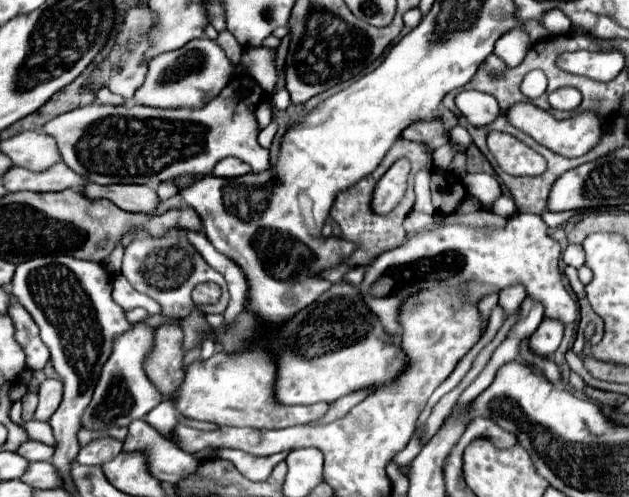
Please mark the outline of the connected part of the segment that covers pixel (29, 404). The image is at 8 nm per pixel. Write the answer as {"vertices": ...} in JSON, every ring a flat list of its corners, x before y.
{"vertices":[[28,392,28,394,22,398,22,404,24,404,24,414,22,414,22,418,32,420,32,418,34,418,36,404,38,404,38,396,36,396,34,392]]}

